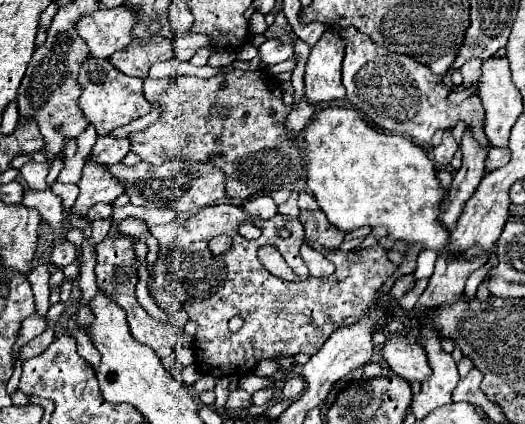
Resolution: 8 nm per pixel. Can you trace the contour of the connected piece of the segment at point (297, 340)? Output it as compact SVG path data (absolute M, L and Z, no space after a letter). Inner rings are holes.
M228 203L204 207L182 221L178 239L172 245L160 247L158 259L152 267L154 277L148 283L150 297L162 307L164 293L174 295L180 299L190 321L198 325L194 353L198 353L202 361L200 371L206 375L244 375L250 373L260 359L274 359L278 353L316 353L316 349L320 349L320 345L324 345L324 341L338 327L352 325L366 317L370 303L376 299L376 295L380 295L382 283L394 275L396 269L396 265L388 261L386 249L380 243L344 253L340 249L324 249L320 243L312 241L312 249L320 251L328 261L332 261L336 271L322 279L310 277L308 267L300 257L300 245L306 241L304 227L296 217L278 213L272 219L256 219L262 235L254 241L246 241L238 235L238 227L250 219L252 217L244 213L242 207ZM282 227L292 233L288 239L278 237ZM218 235L228 235L232 239L230 249L222 255L214 255L208 247L210 241ZM262 245L276 245L292 271L304 271L300 275L302 281L290 283L270 275L256 257L256 251ZM234 315L244 319L244 325L238 333L228 329L228 321Z

